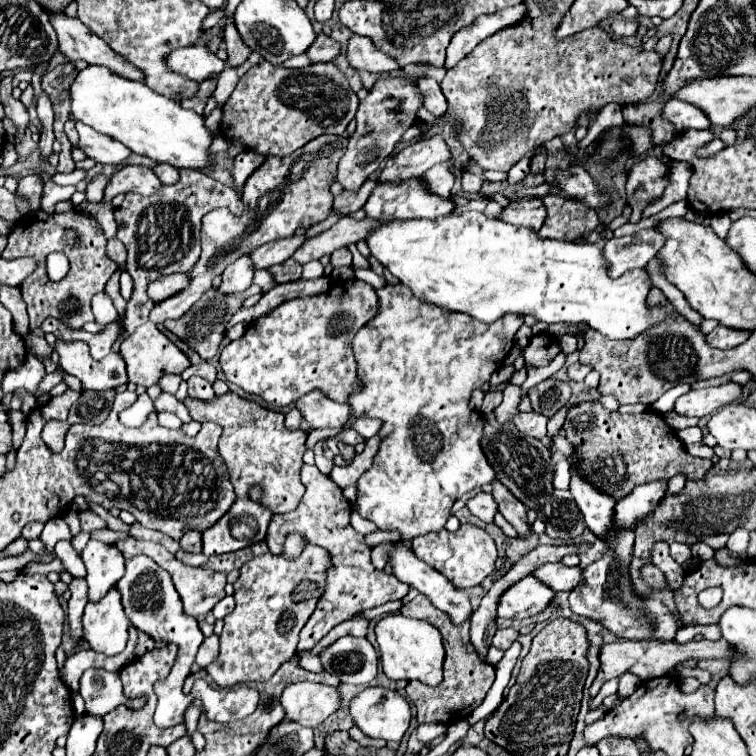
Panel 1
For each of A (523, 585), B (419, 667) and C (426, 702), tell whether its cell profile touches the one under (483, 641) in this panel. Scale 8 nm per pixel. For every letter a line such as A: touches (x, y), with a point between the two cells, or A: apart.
A: touches (497, 601)
B: apart
C: touches (472, 642)

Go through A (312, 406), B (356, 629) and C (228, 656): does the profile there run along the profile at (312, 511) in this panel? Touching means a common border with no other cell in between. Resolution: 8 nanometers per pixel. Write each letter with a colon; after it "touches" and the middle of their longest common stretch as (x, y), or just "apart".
A: apart
B: touches (331, 629)
C: touches (322, 594)

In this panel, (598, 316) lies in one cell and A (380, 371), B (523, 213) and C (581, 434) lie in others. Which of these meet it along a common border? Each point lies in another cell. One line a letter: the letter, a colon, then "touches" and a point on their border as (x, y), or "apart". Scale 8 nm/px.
A: touches (457, 311)
B: touches (517, 225)
C: apart

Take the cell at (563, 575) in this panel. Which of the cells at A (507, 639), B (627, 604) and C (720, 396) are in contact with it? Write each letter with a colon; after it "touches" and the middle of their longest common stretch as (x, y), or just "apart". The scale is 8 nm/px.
A: apart
B: touches (580, 582)
C: apart

